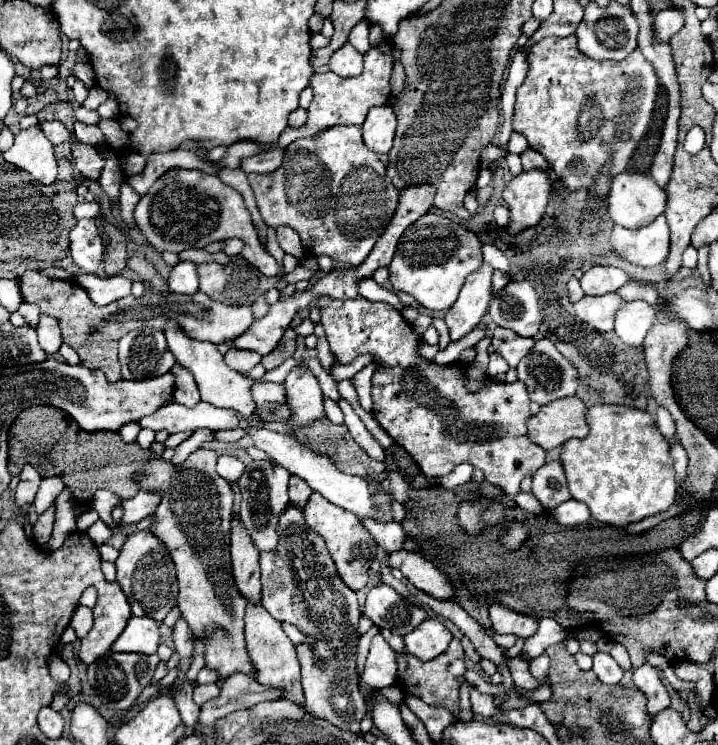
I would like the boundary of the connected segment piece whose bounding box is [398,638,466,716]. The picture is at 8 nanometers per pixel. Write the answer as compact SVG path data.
M454 638L448 646L448 650L428 662L418 660L416 656L398 654L398 680L404 684L406 694L420 696L430 706L446 706L458 716L458 690L460 682L458 676L464 676L466 662L464 662L464 650L458 638Z

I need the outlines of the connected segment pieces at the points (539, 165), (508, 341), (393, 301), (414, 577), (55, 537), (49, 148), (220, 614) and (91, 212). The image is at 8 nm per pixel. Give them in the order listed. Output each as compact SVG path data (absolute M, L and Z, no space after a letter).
M526 150L522 156L522 166L524 166L524 170L528 172L528 170L544 170L544 172L548 172L548 176L552 178L552 184L556 184L558 182L558 178L556 178L556 174L554 174L554 170L548 166L548 162L546 162L546 158L544 156L540 156L540 154L536 154L534 150Z
M496 328L492 336L492 346L494 352L498 352L508 362L510 368L516 368L518 362L532 350L534 338L522 338L512 330Z
M372 278L368 280L362 280L360 282L360 294L368 300L380 300L380 302L388 302L392 308L396 308L400 314L404 312L404 304L402 300L392 292L392 290L386 290L382 286L378 286Z
M396 550L390 554L388 564L392 568L398 568L418 590L422 590L434 598L452 598L454 596L448 576L418 552Z
M62 490L60 496L56 498L56 522L54 522L54 532L50 540L44 544L44 550L58 550L64 540L76 532L76 518L74 518L74 508L76 504L72 502L72 494L68 490Z
M38 126L20 130L14 138L14 146L4 152L4 160L32 174L42 184L52 184L56 180L58 160L54 156L54 146Z
M154 442L152 452L156 454L154 460L146 462L146 474L142 474L138 480L142 490L164 490L164 498L156 510L156 522L150 526L150 530L166 544L166 548L172 554L172 560L178 570L178 608L182 616L188 620L190 628L198 636L200 632L212 632L208 638L208 650L206 650L206 666L220 672L220 678L230 676L232 672L246 672L254 678L252 662L246 654L244 644L244 610L246 600L238 594L232 578L232 564L230 564L230 528L232 528L232 502L234 494L230 490L230 482L226 482L216 472L216 460L218 454L208 448L198 448L188 456L188 460L182 466L172 466L172 462L166 462L162 458L164 446Z
M78 202L74 206L74 214L82 214L82 218L94 218L98 214L100 206L96 202Z

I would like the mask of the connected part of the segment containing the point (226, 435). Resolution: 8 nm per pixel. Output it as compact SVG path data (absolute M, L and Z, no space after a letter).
M241 429L228 431L215 431L215 438L221 442L235 442L245 436L245 432Z

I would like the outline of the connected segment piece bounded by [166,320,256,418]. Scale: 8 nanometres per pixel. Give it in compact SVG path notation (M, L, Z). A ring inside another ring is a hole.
M168 320L166 322L166 338L168 338L168 348L170 352L176 356L176 362L180 366L184 366L192 376L194 376L194 382L200 390L200 396L204 402L212 404L212 406L218 406L218 408L230 408L236 412L238 418L248 418L248 414L254 414L256 410L256 402L252 398L252 384L256 380L252 378L244 378L240 372L228 368L222 360L222 354L216 350L216 346L212 342L198 342L198 340L192 340L188 338L178 326L174 320Z

